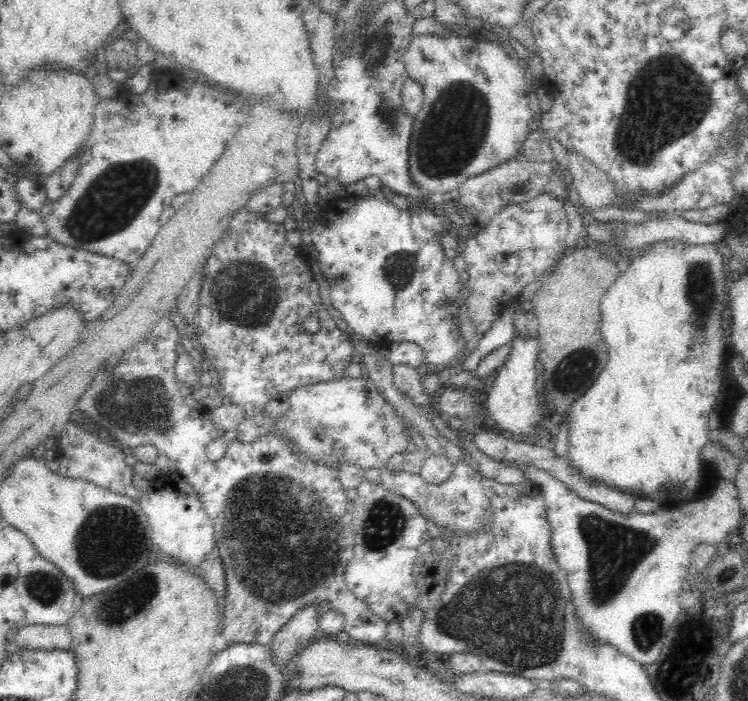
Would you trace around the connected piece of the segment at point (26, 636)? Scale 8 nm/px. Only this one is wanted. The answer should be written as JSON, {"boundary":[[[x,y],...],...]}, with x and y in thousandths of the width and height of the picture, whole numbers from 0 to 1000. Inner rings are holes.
{"boundary":[[[40,890],[24,899],[20,916],[29,926],[44,929],[90,927],[96,916],[91,892],[61,893]]]}

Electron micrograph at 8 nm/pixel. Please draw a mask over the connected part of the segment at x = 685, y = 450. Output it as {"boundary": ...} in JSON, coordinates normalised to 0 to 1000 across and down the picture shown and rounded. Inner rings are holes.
{"boundary":[[[885,342],[882,345],[862,350],[856,357],[844,361],[838,367],[841,378],[832,394],[826,394],[829,399],[824,399],[818,405],[818,411],[810,417],[810,422],[805,425],[802,434],[802,445],[805,445],[805,482],[813,491],[813,519],[810,525],[802,531],[799,542],[786,553],[786,559],[770,571],[761,583],[761,593],[757,596],[759,609],[762,609],[762,625],[759,625],[759,643],[757,648],[762,666],[767,666],[781,683],[786,686],[797,686],[813,695],[822,696],[829,702],[837,702],[846,708],[853,705],[858,710],[858,705],[864,705],[866,710],[874,708],[888,708],[888,696],[890,688],[901,689],[906,698],[906,705],[912,710],[922,710],[930,702],[930,693],[936,693],[937,672],[936,645],[948,631],[947,602],[949,588],[957,586],[961,573],[961,562],[965,558],[965,519],[968,519],[968,499],[971,495],[971,484],[968,484],[968,469],[965,469],[965,445],[971,439],[968,431],[968,415],[971,408],[976,407],[976,398],[971,394],[969,368],[957,357],[952,348],[947,350],[925,350],[913,345],[901,345],[900,342]]]}

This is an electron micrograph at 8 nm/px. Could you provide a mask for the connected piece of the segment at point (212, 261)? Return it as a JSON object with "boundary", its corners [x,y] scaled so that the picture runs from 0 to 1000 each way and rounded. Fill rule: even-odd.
{"boundary":[[[324,300],[311,311],[294,342],[279,355],[279,365],[267,387],[267,395],[273,397],[273,399],[267,402],[270,411],[266,417],[266,441],[262,444],[258,455],[258,465],[261,466],[258,479],[265,482],[265,488],[261,489],[270,499],[270,508],[275,519],[291,528],[295,562],[305,565],[309,575],[325,579],[328,596],[337,596],[342,591],[352,589],[352,583],[358,573],[362,573],[362,571],[373,572],[376,571],[374,565],[382,568],[386,559],[394,553],[447,541],[460,541],[460,528],[463,528],[463,524],[476,506],[472,491],[464,476],[452,469],[447,456],[439,449],[436,437],[428,429],[425,405],[420,401],[414,382],[410,382],[401,355],[382,342],[382,332],[378,318],[357,315],[353,314],[352,305],[332,304]],[[412,451],[425,451],[425,454],[430,455],[425,474],[414,475],[406,469],[404,462],[406,462],[406,456]]]}

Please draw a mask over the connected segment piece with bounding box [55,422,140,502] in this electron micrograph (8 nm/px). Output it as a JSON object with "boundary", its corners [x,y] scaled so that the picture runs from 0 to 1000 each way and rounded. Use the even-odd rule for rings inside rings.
{"boundary":[[[91,602],[86,613],[78,619],[76,636],[74,656],[80,663],[76,678],[94,683],[107,682],[107,685],[148,699],[155,705],[168,706],[176,715],[186,716],[187,699],[179,695],[176,686],[178,668],[166,659],[167,648],[162,638],[148,632],[143,623],[136,625],[136,619],[120,619],[110,613],[107,608]]]}

